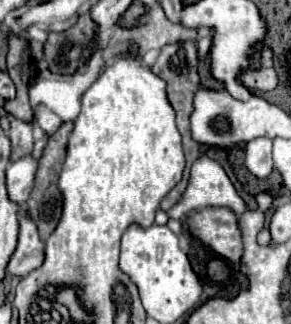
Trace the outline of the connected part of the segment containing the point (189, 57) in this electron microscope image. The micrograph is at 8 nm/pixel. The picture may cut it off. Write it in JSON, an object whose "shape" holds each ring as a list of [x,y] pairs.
{"shape":[[[178,42],[178,44],[170,44],[164,46],[158,60],[152,66],[152,72],[156,76],[160,76],[166,82],[166,94],[168,94],[168,102],[172,104],[174,112],[176,112],[176,126],[182,134],[182,146],[184,146],[184,154],[186,154],[186,170],[184,170],[184,178],[170,190],[170,194],[162,200],[160,208],[168,210],[172,208],[176,202],[182,200],[182,194],[188,186],[188,178],[190,178],[190,166],[194,164],[194,160],[198,160],[200,156],[200,144],[194,142],[190,138],[190,114],[192,114],[192,96],[194,92],[200,88],[200,78],[198,78],[198,56],[196,56],[196,48],[192,42]]]}

